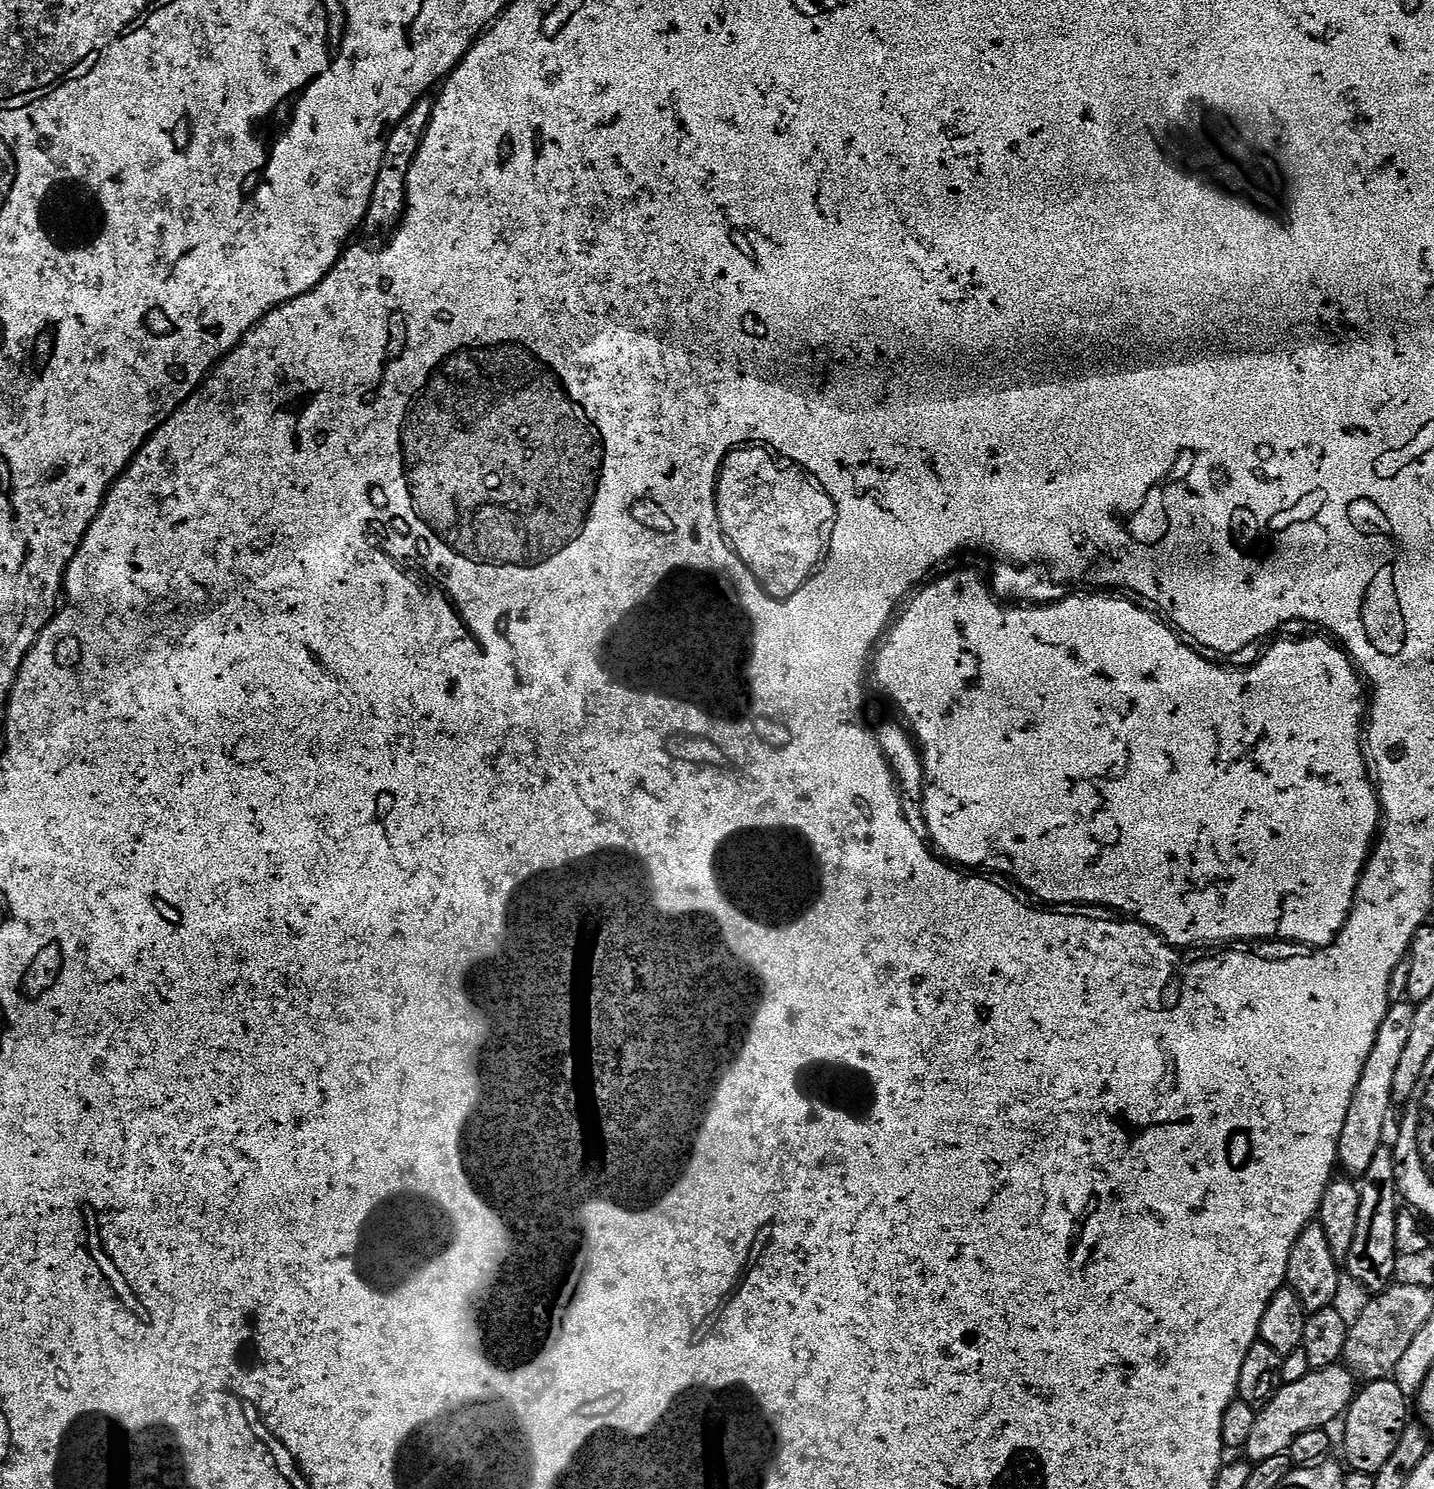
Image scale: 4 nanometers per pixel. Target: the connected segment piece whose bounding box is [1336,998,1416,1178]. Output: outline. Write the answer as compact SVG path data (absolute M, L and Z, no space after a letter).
M1401 998L1397 1004L1396 1001L1389 1003L1388 1013L1382 1018L1382 1026L1378 1026L1370 1058L1366 1058L1362 1078L1358 1078L1350 1110L1346 1110L1346 1122L1342 1122L1342 1134L1338 1138L1336 1158L1339 1167L1344 1167L1349 1177L1363 1178L1366 1170L1370 1170L1370 1162L1374 1162L1374 1154L1378 1154L1378 1150L1385 1143L1384 1127L1388 1124L1388 1111L1394 1103L1394 1073L1398 1070L1406 1042L1410 1038L1415 1013L1416 1005Z

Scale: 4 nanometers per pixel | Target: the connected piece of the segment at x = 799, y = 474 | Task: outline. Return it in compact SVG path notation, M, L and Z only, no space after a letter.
M750 442L733 448L720 465L720 478L716 481L720 528L764 593L775 600L789 600L798 594L830 554L836 528L840 528L840 511L834 501L836 496L828 492L828 484L824 484L808 464L800 464L796 456L788 456L788 450L780 452L780 448L772 448L770 442Z

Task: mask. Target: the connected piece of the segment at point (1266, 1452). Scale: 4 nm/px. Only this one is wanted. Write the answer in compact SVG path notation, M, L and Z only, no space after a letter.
M1337 1362L1325 1368L1313 1368L1298 1382L1281 1383L1280 1388L1256 1413L1254 1431L1246 1449L1247 1459L1259 1462L1287 1453L1300 1436L1316 1429L1327 1429L1347 1413L1357 1394L1357 1377L1351 1368Z

